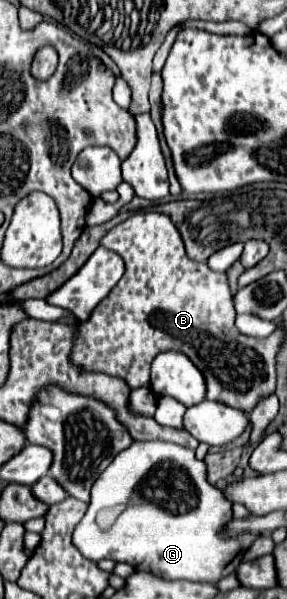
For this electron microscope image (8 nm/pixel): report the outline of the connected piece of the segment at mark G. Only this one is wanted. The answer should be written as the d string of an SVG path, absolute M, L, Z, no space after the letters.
M142 441L142 443L132 443L128 449L120 451L114 461L104 469L104 473L94 481L92 485L92 497L90 497L90 505L88 505L88 511L86 515L82 517L82 521L76 525L74 533L72 533L72 543L78 547L78 551L92 559L92 561L100 561L100 559L112 559L116 563L128 563L132 565L136 571L150 571L152 575L158 575L162 579L168 579L168 581L178 581L178 579L184 579L184 581L208 581L208 583L216 583L218 579L234 573L234 569L240 565L242 561L242 555L244 551L260 537L260 535L252 535L252 533L240 533L240 535L226 535L226 525L232 521L232 505L222 497L222 499L206 499L204 495L212 495L216 487L212 487L208 481L206 481L206 465L204 461L198 461L194 457L194 451L192 449L186 449L186 447L180 447L176 443L166 443L166 441Z

